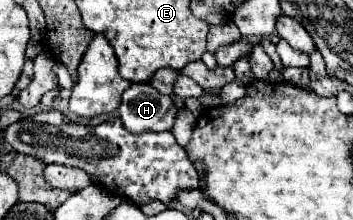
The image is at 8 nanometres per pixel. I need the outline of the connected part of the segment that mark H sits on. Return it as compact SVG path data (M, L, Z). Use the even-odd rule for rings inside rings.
M131 85L119 105L119 117L131 133L171 131L177 111L171 97L161 95L151 85Z

